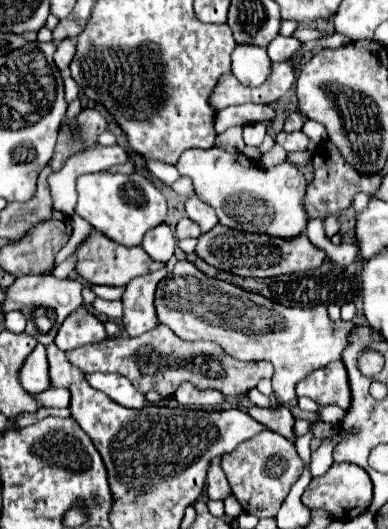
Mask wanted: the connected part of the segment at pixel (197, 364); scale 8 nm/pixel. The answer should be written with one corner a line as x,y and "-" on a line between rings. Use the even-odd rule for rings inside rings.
159,324
151,332
137,338
117,336
105,338
97,344
87,344
67,352
67,358
85,374
91,372
117,372
131,380
141,392
157,390
163,396
173,396
183,382
191,382
199,388
213,388
225,396
241,396
257,386
261,378
271,378
273,368
267,362
241,362
231,358
215,342
185,342
177,338
167,326

